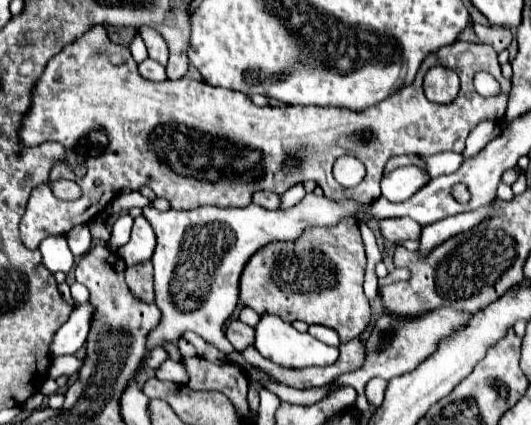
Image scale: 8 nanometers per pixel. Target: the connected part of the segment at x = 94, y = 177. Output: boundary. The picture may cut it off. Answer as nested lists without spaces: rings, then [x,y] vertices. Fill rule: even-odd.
[[[94,24],[94,26],[92,26],[90,30],[86,30],[80,38],[76,38],[76,40],[70,42],[70,44],[66,44],[56,56],[52,56],[52,58],[48,60],[48,64],[46,64],[42,76],[38,78],[38,82],[36,82],[34,88],[32,88],[32,96],[30,96],[32,104],[30,104],[30,108],[26,110],[26,114],[22,116],[22,122],[20,122],[20,128],[18,128],[20,142],[22,142],[22,146],[26,146],[26,148],[40,146],[40,144],[46,142],[46,140],[56,140],[56,142],[60,142],[62,146],[66,146],[66,148],[64,148],[64,160],[60,160],[60,162],[56,162],[56,164],[52,166],[50,178],[72,178],[72,180],[82,188],[82,198],[78,198],[78,200],[74,200],[74,202],[62,202],[62,200],[58,200],[58,198],[52,194],[52,190],[50,190],[48,184],[36,186],[36,188],[32,190],[32,194],[30,194],[26,214],[24,214],[22,222],[20,222],[20,238],[22,238],[24,246],[28,246],[30,250],[36,250],[36,248],[40,246],[40,242],[42,242],[46,236],[52,236],[52,234],[68,234],[68,230],[70,230],[72,226],[90,222],[90,220],[94,218],[94,214],[100,214],[100,212],[108,206],[108,202],[120,194],[122,188],[140,190],[142,186],[150,186],[150,188],[156,192],[158,198],[168,198],[174,210],[192,210],[192,208],[200,208],[200,206],[206,206],[206,204],[210,204],[210,206],[220,206],[220,208],[244,208],[244,206],[248,206],[248,204],[252,202],[252,194],[258,192],[258,190],[274,190],[276,194],[284,194],[290,186],[294,186],[294,184],[298,184],[298,182],[306,182],[306,180],[316,180],[318,186],[324,190],[324,194],[326,194],[328,198],[334,198],[334,200],[352,198],[352,200],[358,200],[358,202],[362,202],[362,204],[370,204],[374,198],[380,196],[382,170],[384,170],[384,164],[386,164],[392,156],[400,156],[400,154],[424,154],[424,156],[428,156],[428,154],[438,154],[438,152],[446,152],[446,150],[458,152],[458,154],[460,154],[460,152],[464,150],[464,140],[466,140],[466,136],[470,134],[472,128],[476,128],[476,126],[478,126],[480,122],[484,122],[484,120],[500,122],[500,120],[504,118],[506,104],[508,104],[508,98],[510,98],[510,91],[512,88],[510,84],[512,84],[512,82],[510,79],[502,76],[502,70],[500,70],[500,64],[498,64],[498,58],[496,58],[496,50],[494,50],[492,46],[456,40],[456,42],[450,44],[450,46],[442,46],[442,48],[440,48],[438,52],[434,52],[432,56],[436,58],[438,64],[450,66],[450,68],[452,68],[454,72],[458,72],[458,76],[460,76],[460,82],[462,82],[460,94],[458,94],[458,98],[456,98],[454,102],[450,102],[450,104],[432,104],[432,102],[424,96],[424,90],[422,90],[422,78],[424,78],[424,74],[416,74],[416,80],[414,80],[410,86],[404,86],[402,90],[396,90],[394,94],[390,94],[388,98],[384,98],[382,102],[370,106],[370,108],[364,110],[364,112],[350,112],[350,110],[346,110],[346,108],[336,108],[336,106],[266,106],[266,108],[260,108],[260,106],[256,106],[256,104],[254,104],[246,94],[242,94],[242,92],[232,92],[232,90],[226,90],[226,88],[216,88],[216,86],[210,86],[210,84],[206,84],[206,82],[200,82],[200,80],[190,80],[190,78],[166,80],[166,82],[152,82],[152,80],[146,80],[146,78],[138,72],[138,64],[136,64],[136,60],[132,58],[130,50],[128,50],[126,46],[122,46],[122,44],[116,44],[116,42],[110,38],[106,26]],[[480,70],[490,72],[490,74],[502,84],[502,94],[500,94],[498,98],[486,100],[486,98],[482,98],[480,94],[476,94],[472,80],[474,80],[474,74],[480,72]],[[344,154],[356,156],[356,158],[362,160],[364,166],[366,166],[366,176],[364,176],[364,180],[362,180],[358,186],[344,188],[344,186],[340,186],[340,184],[334,180],[332,166],[334,166],[334,162],[336,162],[340,156],[344,156]],[[78,166],[80,166],[80,168],[86,168],[86,176],[84,176],[84,178],[78,178],[78,176],[74,174],[74,170],[76,170]]]

